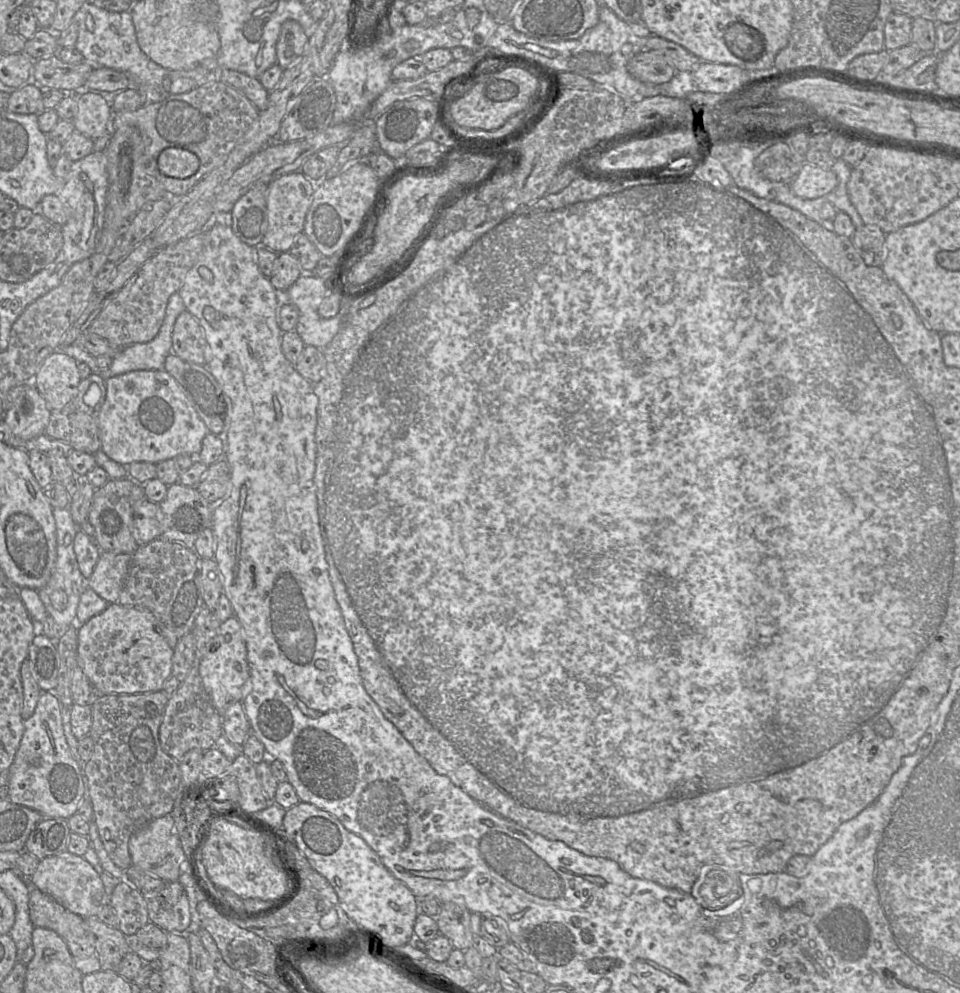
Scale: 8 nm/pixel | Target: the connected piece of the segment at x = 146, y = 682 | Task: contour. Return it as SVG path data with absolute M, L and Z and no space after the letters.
M111 603L103 612L78 625L77 665L98 693L142 694L160 691L171 673L171 660L178 641L150 610Z

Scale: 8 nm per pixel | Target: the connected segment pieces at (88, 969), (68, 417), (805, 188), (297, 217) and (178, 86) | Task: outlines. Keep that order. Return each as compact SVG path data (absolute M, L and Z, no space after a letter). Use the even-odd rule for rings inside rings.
M31 888L29 897L30 919L34 927L46 928L56 932L66 943L72 955L75 967L83 974L91 974L101 970L96 949L94 936L89 930L84 918L64 908L49 895L37 888Z
M94 372L89 377L82 379L78 386L75 398L63 408L51 411L50 420L46 427L45 434L53 439L64 441L76 451L95 454L98 450L101 450L101 441L99 437L99 412L105 400L106 393L107 389L105 380L101 377L99 372ZM92 383L99 386L101 390L101 398L95 406L88 406L84 402L84 394Z
M803 161L798 174L790 183L793 193L803 199L815 199L832 192L838 177L832 169L823 169Z
M300 170L282 175L269 182L266 198L268 227L261 242L268 249L276 253L290 250L296 238L303 232L315 185L315 182L307 178Z
M84 3L74 15L78 24L78 39L75 47L84 59L94 67L107 67L121 71L129 78L128 88L136 89L147 103L162 101L170 95L182 94L198 87L196 82L181 76L181 71L166 69L152 61L137 42L130 11L112 12L98 3ZM170 78L169 89L163 87L163 79Z

